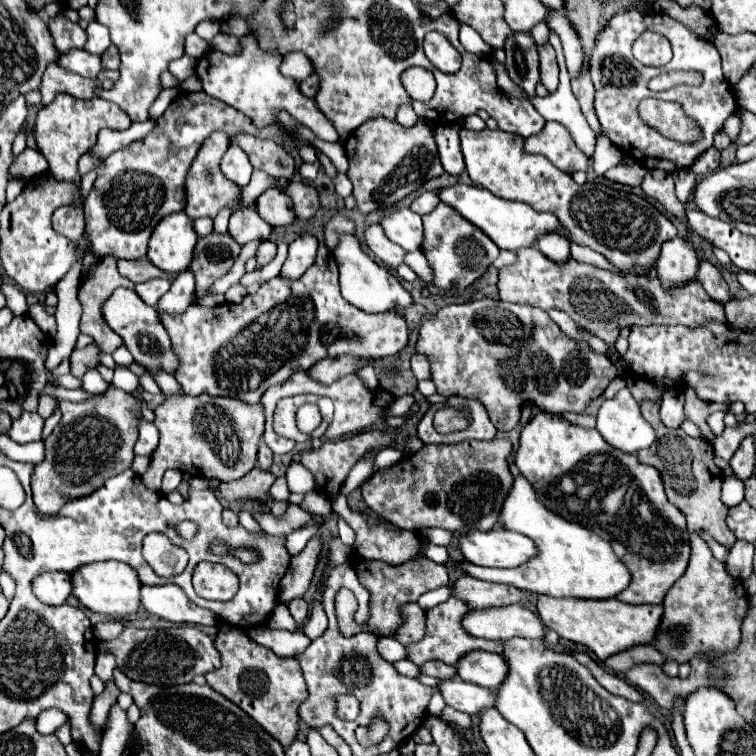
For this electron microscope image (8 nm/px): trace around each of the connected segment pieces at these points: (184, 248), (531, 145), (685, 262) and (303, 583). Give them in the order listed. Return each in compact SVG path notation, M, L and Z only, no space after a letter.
M186 212L170 214L152 232L148 260L166 274L180 274L190 266L196 242L198 234Z
M546 122L542 132L526 138L526 152L546 156L556 168L566 174L588 170L592 160L576 146L570 132L558 122Z
M678 236L674 240L666 240L656 260L656 268L664 288L672 288L676 284L684 284L696 278L698 256L694 246L686 238Z
M312 538L306 544L306 548L292 558L292 564L280 581L279 593L285 603L289 603L292 598L304 596L304 592L310 586L318 554L320 554L320 538Z

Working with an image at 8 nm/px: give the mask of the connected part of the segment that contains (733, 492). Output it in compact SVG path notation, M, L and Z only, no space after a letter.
M726 478L722 484L722 502L726 506L736 506L744 500L744 484L736 478Z

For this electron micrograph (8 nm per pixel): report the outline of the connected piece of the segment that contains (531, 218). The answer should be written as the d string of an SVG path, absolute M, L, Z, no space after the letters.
M454 184L446 188L438 188L434 192L438 194L440 202L458 210L460 216L464 216L468 222L478 226L490 240L494 240L498 248L504 248L504 250L518 250L518 248L532 246L538 236L548 232L560 232L568 236L566 230L558 224L558 218L554 214L536 212L524 202L510 202L510 200L498 198L492 192L486 192L484 188L476 188L472 184Z

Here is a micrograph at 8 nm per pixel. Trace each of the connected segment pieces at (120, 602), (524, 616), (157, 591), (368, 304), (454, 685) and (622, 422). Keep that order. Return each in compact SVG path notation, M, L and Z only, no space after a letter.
M104 560L76 568L70 574L70 582L74 584L72 596L76 596L92 612L118 618L136 612L140 606L140 582L136 582L136 572L128 564L122 564L118 560Z
M510 604L508 608L470 610L462 618L462 628L472 636L488 640L508 640L514 636L522 638L544 636L544 626L540 618L520 604Z
M160 584L160 586L142 586L142 606L160 618L170 622L190 622L202 626L214 626L218 622L216 614L196 606L182 588L174 584Z
M352 234L342 236L342 240L334 252L334 258L336 258L336 264L340 268L342 296L352 306L356 306L368 314L378 314L378 312L398 310L398 308L410 308L414 304L412 294L408 290L404 290L400 280L384 266L378 266L368 254L364 254L358 240Z
M460 678L442 680L438 684L438 690L448 706L466 712L470 716L476 716L478 712L494 706L494 694L488 688L464 682Z
M622 388L600 406L596 430L610 446L622 452L638 452L654 442L654 430L642 418L640 406L628 388Z

